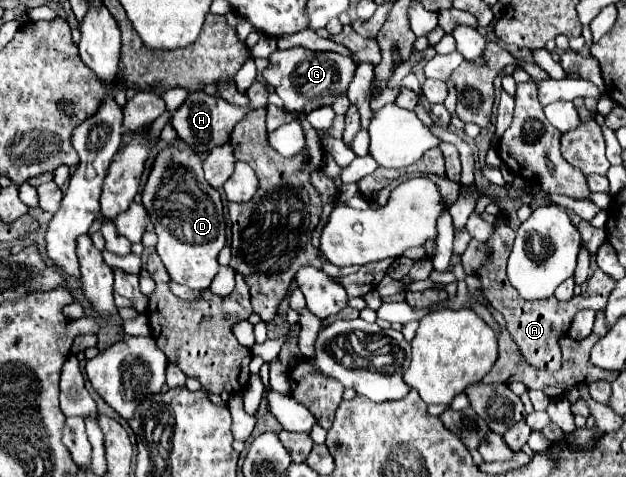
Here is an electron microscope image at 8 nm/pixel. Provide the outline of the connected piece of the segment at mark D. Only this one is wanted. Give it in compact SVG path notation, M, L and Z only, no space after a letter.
M175 139L169 147L159 151L151 167L149 179L143 187L143 205L151 217L151 223L155 225L155 233L159 237L157 255L161 257L171 281L185 285L189 289L207 289L219 271L217 255L225 247L225 217L223 217L223 203L219 191L207 185L207 181L203 179L203 157L187 145L183 145L181 149L179 139Z

